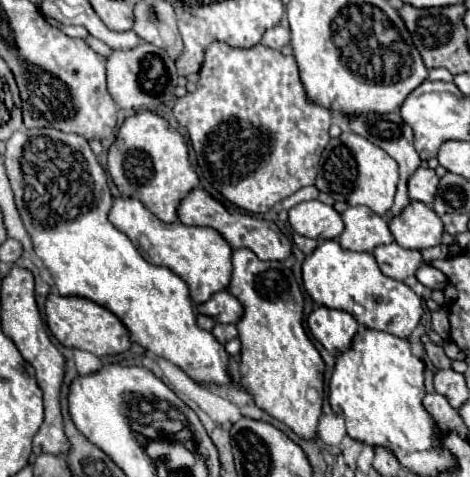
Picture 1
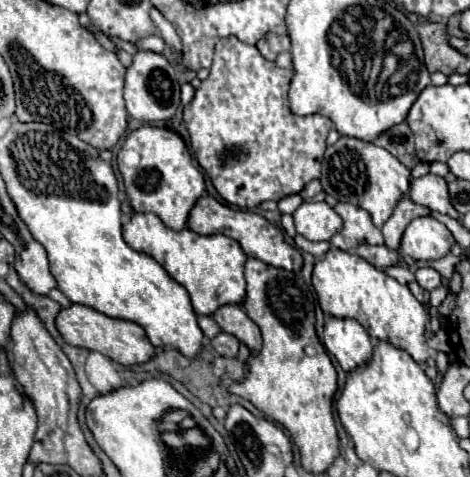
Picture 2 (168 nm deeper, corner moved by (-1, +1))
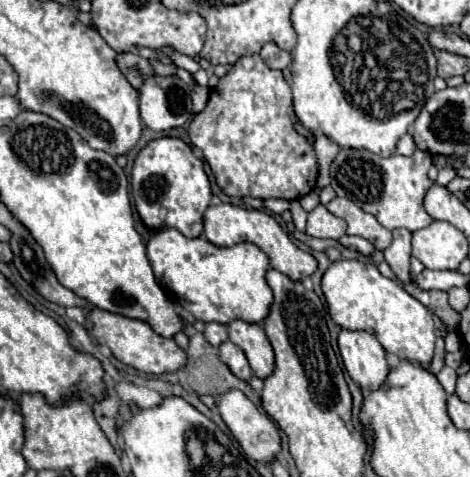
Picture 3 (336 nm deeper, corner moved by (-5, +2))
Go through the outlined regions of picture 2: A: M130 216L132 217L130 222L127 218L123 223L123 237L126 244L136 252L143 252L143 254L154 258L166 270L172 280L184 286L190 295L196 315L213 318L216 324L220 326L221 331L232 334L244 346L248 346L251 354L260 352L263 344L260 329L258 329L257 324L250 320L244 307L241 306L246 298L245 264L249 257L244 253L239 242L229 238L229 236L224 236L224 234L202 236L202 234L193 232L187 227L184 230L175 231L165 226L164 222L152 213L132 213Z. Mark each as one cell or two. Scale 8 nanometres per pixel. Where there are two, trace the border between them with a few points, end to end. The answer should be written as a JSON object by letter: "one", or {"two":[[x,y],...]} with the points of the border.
{"A":{"two":[[240,305],[222,305],[211,317]]}}

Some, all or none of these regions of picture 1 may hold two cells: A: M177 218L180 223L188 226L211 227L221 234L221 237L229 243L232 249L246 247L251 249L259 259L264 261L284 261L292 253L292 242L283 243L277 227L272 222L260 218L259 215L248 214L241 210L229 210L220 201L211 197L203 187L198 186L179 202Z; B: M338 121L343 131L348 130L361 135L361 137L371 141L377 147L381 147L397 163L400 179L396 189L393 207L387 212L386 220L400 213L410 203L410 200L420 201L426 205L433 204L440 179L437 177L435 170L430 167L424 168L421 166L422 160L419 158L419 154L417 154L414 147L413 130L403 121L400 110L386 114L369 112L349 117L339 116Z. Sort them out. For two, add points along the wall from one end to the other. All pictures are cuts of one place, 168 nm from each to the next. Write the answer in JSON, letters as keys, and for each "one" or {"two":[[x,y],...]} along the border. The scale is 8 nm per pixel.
{"A":"one","B":{"two":[[420,166],[406,180],[406,191],[410,199]]}}

